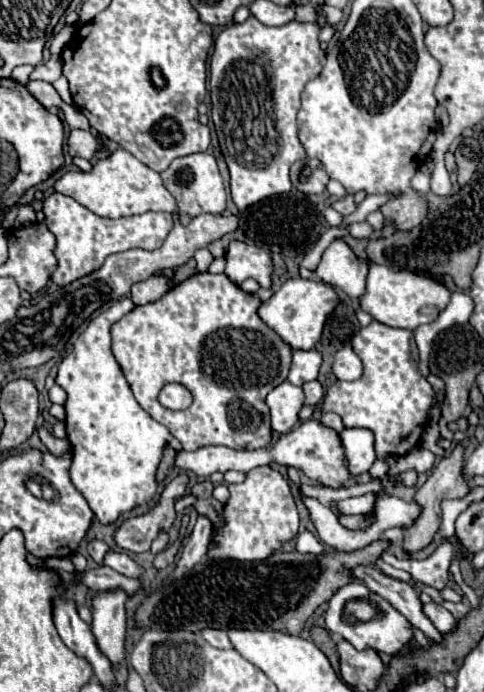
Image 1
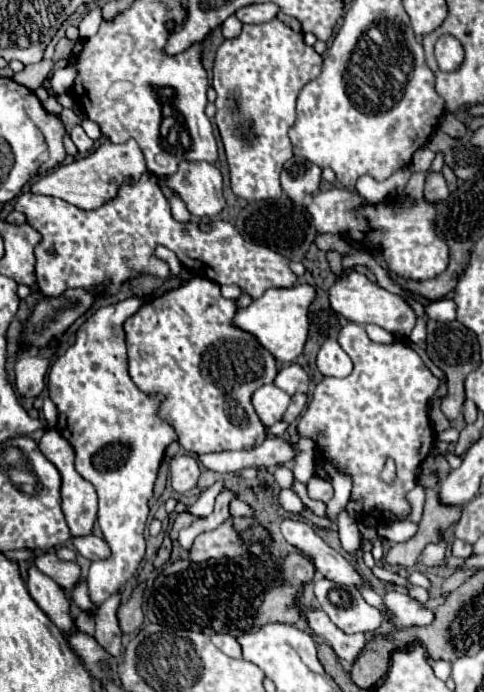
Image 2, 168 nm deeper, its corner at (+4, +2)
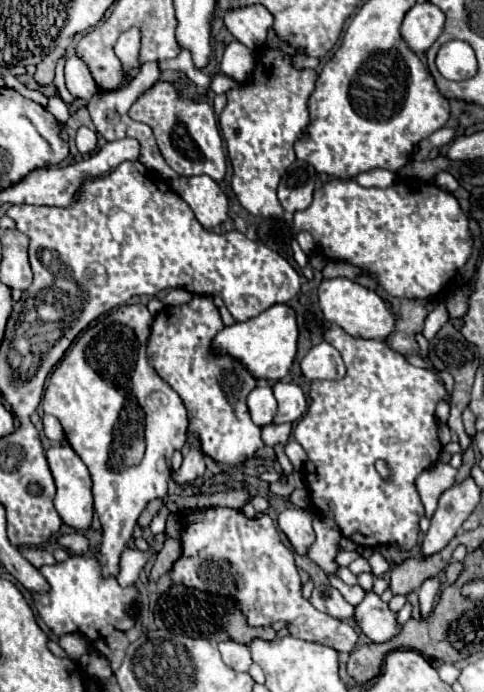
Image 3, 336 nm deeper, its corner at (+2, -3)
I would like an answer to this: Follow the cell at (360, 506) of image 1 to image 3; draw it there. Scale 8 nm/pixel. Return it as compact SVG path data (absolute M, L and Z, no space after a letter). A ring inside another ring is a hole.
M359 573L359 585L367 589L365 599L355 607L355 621L359 623L361 631L373 641L373 643L383 643L387 639L393 639L395 635L401 633L401 625L397 621L397 613L389 609L385 601L379 599L371 591L373 577L365 579L365 573Z

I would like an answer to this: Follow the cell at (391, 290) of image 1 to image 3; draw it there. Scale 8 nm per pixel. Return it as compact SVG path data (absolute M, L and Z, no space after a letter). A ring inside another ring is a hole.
M345 277L321 281L321 285L319 285L319 307L325 315L325 319L343 327L349 335L355 335L355 337L385 339L395 329L395 315L387 309L383 299L375 291L371 291L371 289L351 281L351 279L345 279Z

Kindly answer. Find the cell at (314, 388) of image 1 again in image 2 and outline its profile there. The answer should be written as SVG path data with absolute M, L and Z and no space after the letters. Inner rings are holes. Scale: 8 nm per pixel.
M295 394L293 400L291 400L291 404L289 404L289 408L285 410L285 414L283 414L281 420L287 422L287 424L291 424L293 420L297 420L297 418L301 416L305 404L307 404L307 396L305 396L305 394Z

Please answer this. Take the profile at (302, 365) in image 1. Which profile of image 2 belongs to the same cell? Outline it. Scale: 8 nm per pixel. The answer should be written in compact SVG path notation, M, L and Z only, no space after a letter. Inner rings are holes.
M287 364L279 370L275 384L285 390L289 396L297 394L297 392L307 392L309 386L309 378L305 374L305 370L299 364Z

